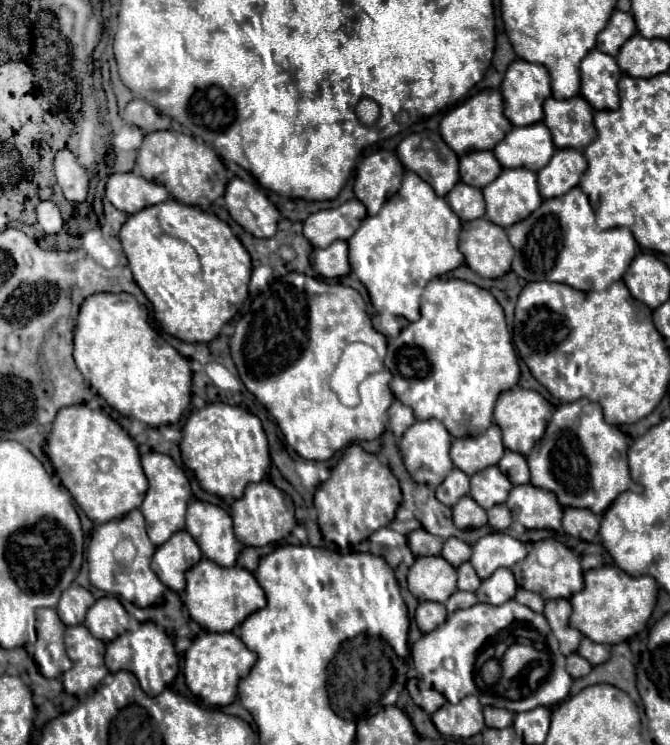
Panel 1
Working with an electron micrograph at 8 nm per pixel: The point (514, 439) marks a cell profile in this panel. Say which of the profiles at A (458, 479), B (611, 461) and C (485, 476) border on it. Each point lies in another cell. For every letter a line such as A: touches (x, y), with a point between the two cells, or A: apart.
A: apart
B: touches (543, 434)
C: apart

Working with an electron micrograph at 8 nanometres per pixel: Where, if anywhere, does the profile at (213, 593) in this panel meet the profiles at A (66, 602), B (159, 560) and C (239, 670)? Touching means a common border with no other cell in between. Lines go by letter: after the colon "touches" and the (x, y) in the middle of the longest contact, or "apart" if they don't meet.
A: apart
B: touches (185, 574)
C: touches (217, 631)

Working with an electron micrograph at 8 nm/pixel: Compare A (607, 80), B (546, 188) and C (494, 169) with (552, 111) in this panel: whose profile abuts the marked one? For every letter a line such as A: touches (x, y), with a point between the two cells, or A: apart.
A: touches (587, 101)
B: touches (569, 147)
C: apart

